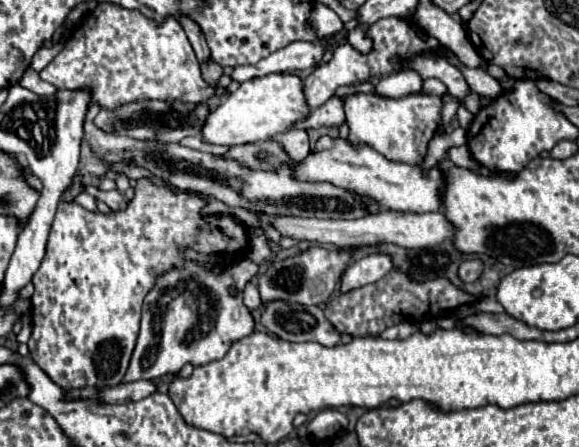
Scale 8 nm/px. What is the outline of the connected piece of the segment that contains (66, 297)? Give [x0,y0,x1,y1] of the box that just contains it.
[27,178,249,390]

